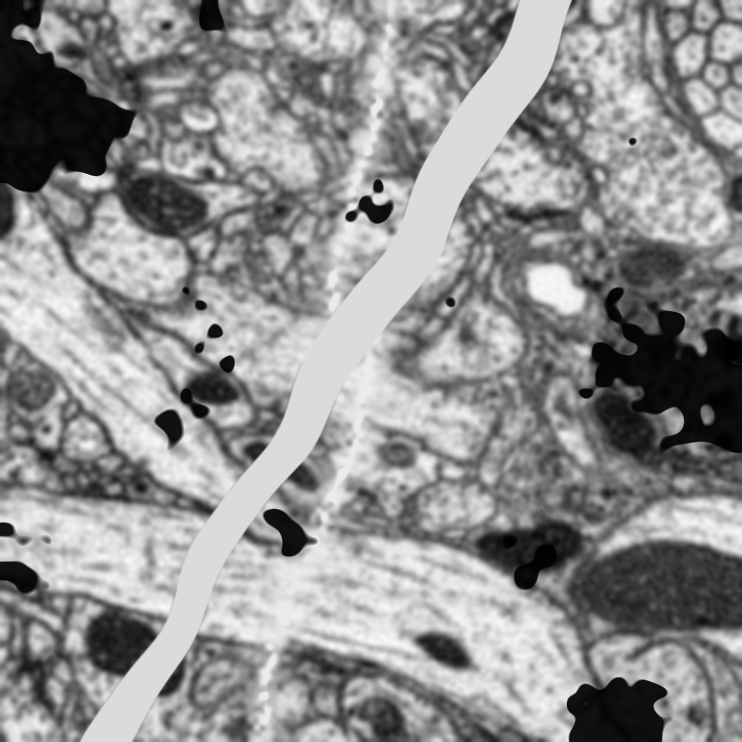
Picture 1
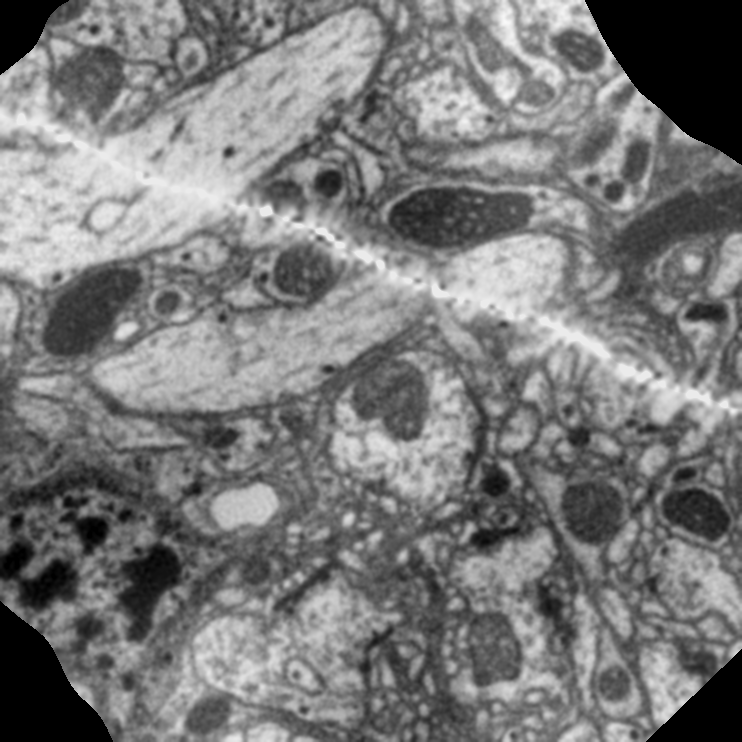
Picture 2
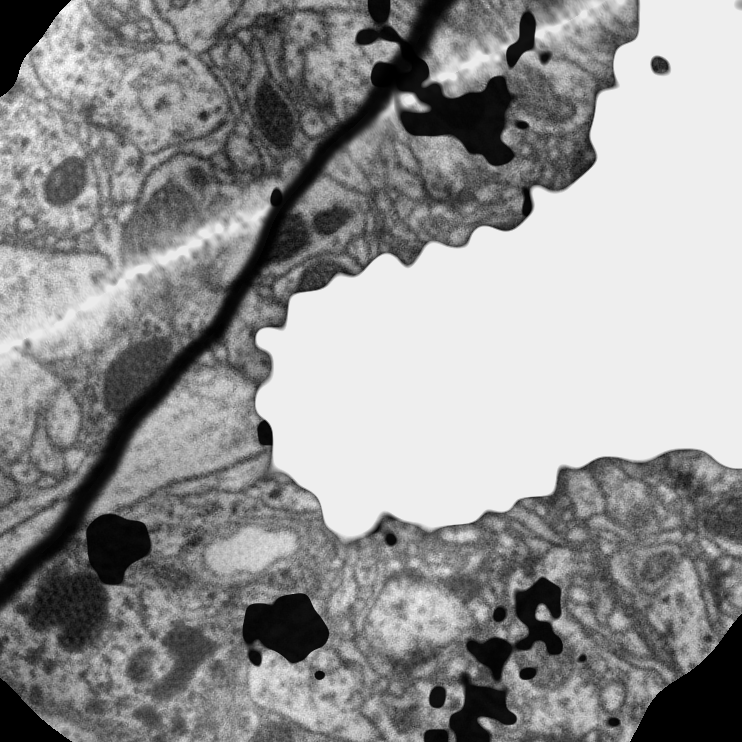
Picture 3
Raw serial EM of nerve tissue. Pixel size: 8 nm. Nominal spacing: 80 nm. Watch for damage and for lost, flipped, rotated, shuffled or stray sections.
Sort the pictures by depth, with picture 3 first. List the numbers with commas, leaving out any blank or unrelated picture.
3, 2, 1

